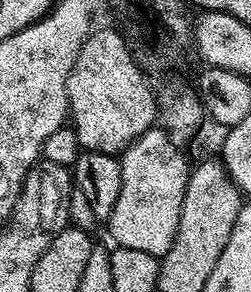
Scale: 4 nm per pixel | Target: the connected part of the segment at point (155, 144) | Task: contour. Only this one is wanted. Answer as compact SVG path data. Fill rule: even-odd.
M154 127L143 131L143 135L120 154L123 187L119 187L115 211L111 211L107 222L114 246L147 251L147 255L155 255L158 259L171 247L179 227L179 211L183 207L191 168L190 162L185 162L184 155L177 149L180 149L178 142L169 138L164 128Z

